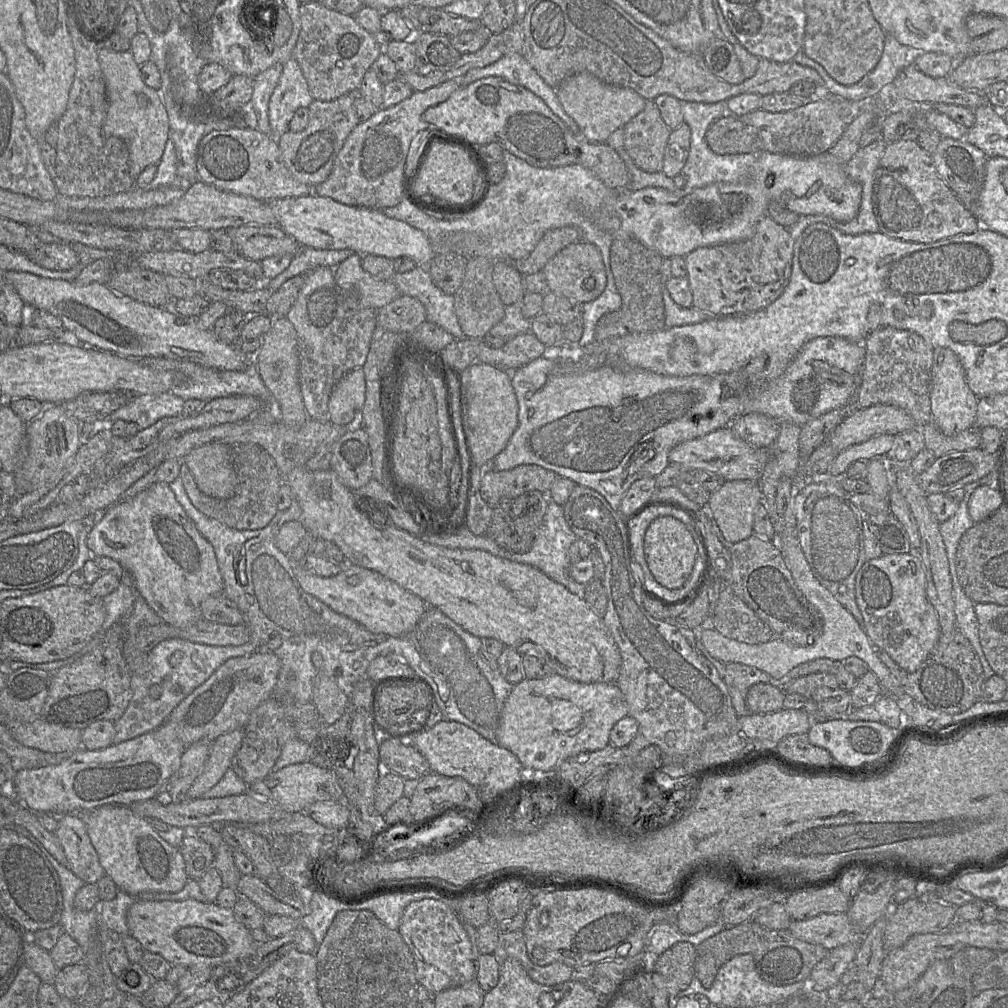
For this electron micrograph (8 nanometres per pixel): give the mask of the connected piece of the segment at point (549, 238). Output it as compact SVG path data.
M564 226L547 231L532 252L521 260L509 261L523 276L542 271L546 263L566 246L581 241L581 231Z

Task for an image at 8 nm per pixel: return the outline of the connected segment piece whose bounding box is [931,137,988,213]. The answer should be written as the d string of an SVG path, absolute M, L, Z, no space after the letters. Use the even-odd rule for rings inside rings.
M942 137L931 156L938 174L973 213L985 179L986 155L965 140Z

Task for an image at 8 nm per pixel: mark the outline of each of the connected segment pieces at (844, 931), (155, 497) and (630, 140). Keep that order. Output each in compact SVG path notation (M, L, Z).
M846 913L818 914L807 920L792 920L788 930L800 940L828 950L861 938Z
M156 481L150 488L139 493L134 498L120 500L107 508L103 513L99 514L97 522L88 534L87 546L93 557L109 557L119 562L124 570L131 575L135 588L145 599L151 609L162 619L163 622L170 625L182 627L196 621L199 617L202 617L200 613L201 603L209 596L222 595L223 593L223 578L218 567L215 550L212 544L199 532L184 508L177 501L170 485L165 482Z
M653 100L624 127L624 149L641 170L662 171L665 147L671 133Z

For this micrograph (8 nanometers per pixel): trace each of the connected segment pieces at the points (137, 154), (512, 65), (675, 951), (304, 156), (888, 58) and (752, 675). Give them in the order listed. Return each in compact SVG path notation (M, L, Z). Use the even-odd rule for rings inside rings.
M100 47L98 61L105 80L108 110L102 126L106 136L115 136L122 139L129 151L129 170L136 180L139 174L149 165L158 164L163 155L165 144L169 138L169 118L160 92L147 86L142 78L140 66L135 62L131 49L117 52L112 49Z
M509 53L496 62L482 68L472 68L460 79L460 86L486 77L500 77L511 84L522 86L541 98L575 135L580 135L576 122L563 110L556 89L544 82L531 64L518 53Z
M678 942L658 956L653 965L652 977L658 988L665 988L668 992L668 1005L672 995L685 990L694 977L694 961L696 947L689 942Z
M347 93L331 101L313 100L308 106L309 122L300 132L285 132L278 141L281 159L290 174L299 182L317 186L330 175L335 158L345 140L357 126L353 108L356 93Z
M886 34L884 39L884 49L882 56L873 70L866 74L857 83L851 85L843 85L835 81L824 68L816 61L810 59L803 50L798 51L793 61L807 67L813 68L822 78L824 82L824 92L828 95L846 99L852 102L867 102L878 95L881 89L893 83L898 73L905 67L914 63L915 57L919 54L916 49L900 43L893 35Z
M728 663L725 665L723 681L738 717L748 714L746 695L750 687L757 683L773 682L767 673L740 663Z

